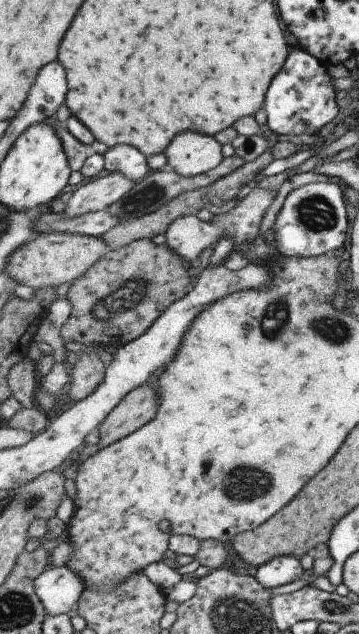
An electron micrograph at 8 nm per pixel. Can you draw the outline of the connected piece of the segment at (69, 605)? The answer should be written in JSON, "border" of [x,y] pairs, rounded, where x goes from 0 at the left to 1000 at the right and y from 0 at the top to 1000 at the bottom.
{"border":[[[139,893],[100,913],[103,938],[142,973],[212,961],[234,931],[223,905],[187,893]]]}

